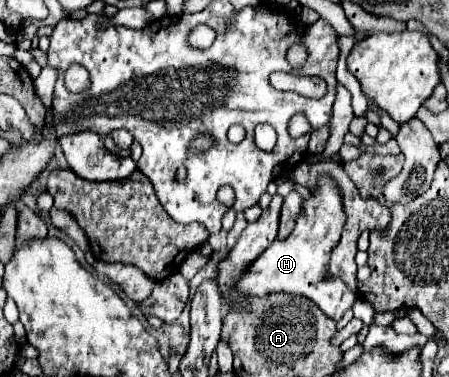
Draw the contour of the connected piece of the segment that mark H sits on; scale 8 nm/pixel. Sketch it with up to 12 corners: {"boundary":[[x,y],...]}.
{"boundary":[[329,174],[303,200],[293,232],[241,276],[249,296],[311,298],[329,318],[359,298],[329,276],[345,224]]}

